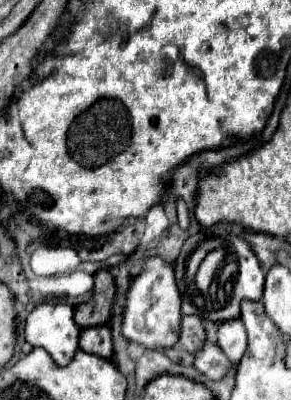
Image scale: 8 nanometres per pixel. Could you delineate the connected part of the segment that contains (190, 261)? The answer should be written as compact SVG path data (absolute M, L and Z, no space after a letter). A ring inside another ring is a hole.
M216 229L216 237L208 237L204 233L198 233L198 235L192 235L176 263L174 263L174 273L176 273L176 281L178 281L178 287L180 287L180 297L182 297L182 313L184 315L200 315L202 319L210 319L210 321L228 321L228 319L238 319L240 317L240 303L244 299L250 299L250 301L260 301L262 299L262 293L264 293L264 271L262 271L262 265L258 261L258 257L254 255L254 251L250 249L250 245L236 237L236 235L230 235L226 233L224 229ZM214 249L220 251L222 259L220 259L220 265L218 269L214 271L214 277L210 281L210 291L204 293L202 287L198 285L198 271L200 271L200 265L202 261L208 257L208 253L212 253Z

